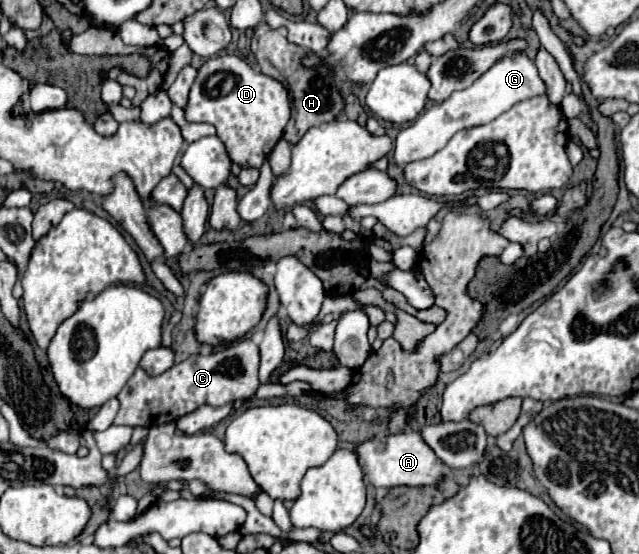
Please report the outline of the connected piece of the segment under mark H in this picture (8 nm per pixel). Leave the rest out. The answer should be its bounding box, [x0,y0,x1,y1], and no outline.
[251,20,345,144]

